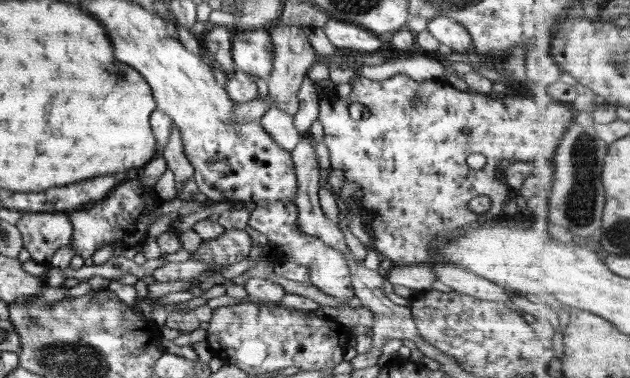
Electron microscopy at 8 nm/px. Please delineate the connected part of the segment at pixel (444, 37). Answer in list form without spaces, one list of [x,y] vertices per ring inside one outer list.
[[[436,16],[428,21],[427,32],[441,45],[450,47],[453,52],[460,54],[470,53],[474,50],[472,36],[448,16]]]

